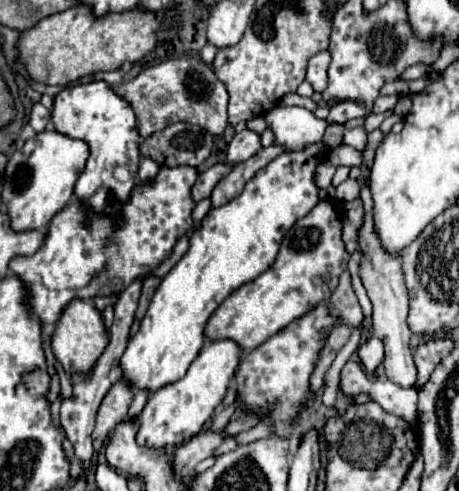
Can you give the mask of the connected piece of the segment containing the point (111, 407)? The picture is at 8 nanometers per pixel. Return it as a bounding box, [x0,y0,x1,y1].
[92,380,134,450]

